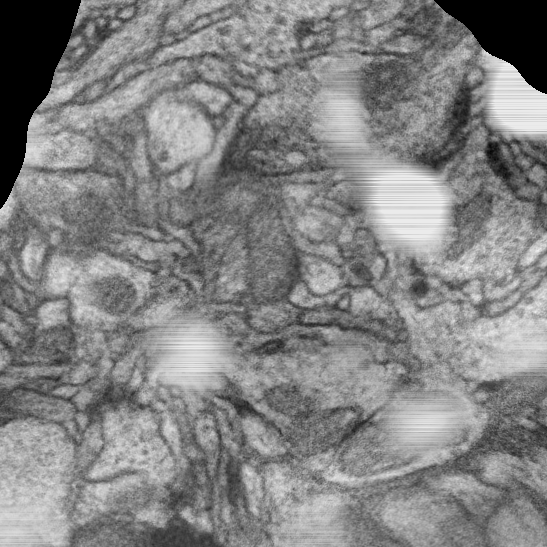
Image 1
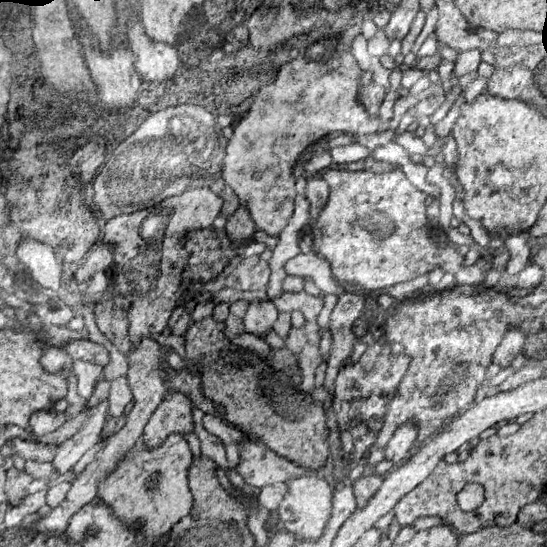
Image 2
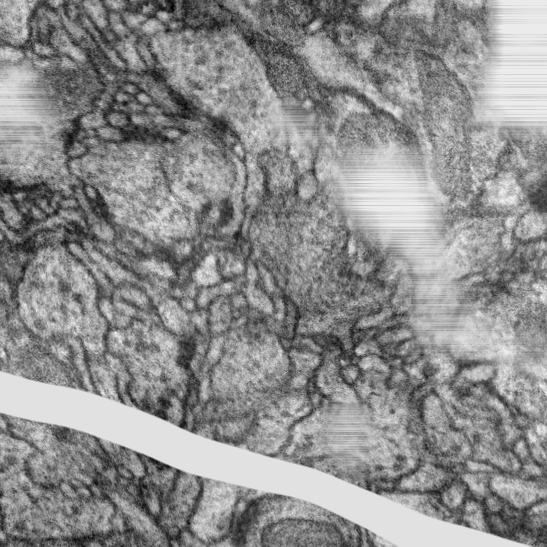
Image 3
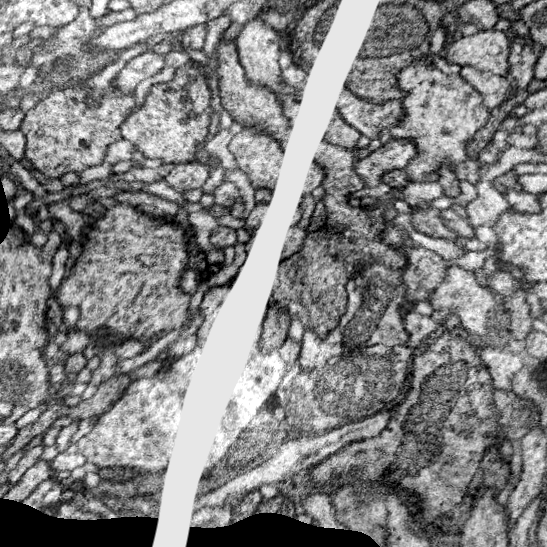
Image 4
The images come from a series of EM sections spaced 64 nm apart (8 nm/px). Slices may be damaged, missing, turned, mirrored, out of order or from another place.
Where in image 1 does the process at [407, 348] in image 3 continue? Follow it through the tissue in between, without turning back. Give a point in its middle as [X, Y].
[206, 436]

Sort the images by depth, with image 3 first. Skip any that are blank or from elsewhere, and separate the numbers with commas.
3, 4, 2, 1

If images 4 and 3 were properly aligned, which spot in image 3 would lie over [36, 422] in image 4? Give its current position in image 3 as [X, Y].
[92, 58]

